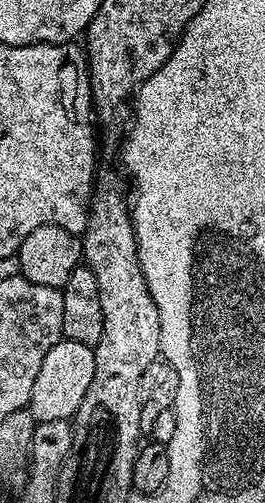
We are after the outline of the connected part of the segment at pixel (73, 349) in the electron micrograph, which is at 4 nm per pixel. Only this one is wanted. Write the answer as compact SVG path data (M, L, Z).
M64 338L42 360L42 368L32 375L32 391L27 410L36 417L37 422L46 420L71 420L75 418L82 400L86 396L86 388L90 388L90 380L94 380L94 360L96 351L86 344L78 344L74 340Z

